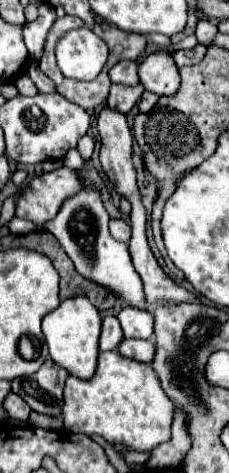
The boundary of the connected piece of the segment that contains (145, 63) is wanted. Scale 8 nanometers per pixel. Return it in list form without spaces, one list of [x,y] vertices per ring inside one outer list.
[[[156,50],[146,56],[138,68],[138,76],[140,84],[158,96],[174,94],[180,86],[178,66],[168,50]]]

